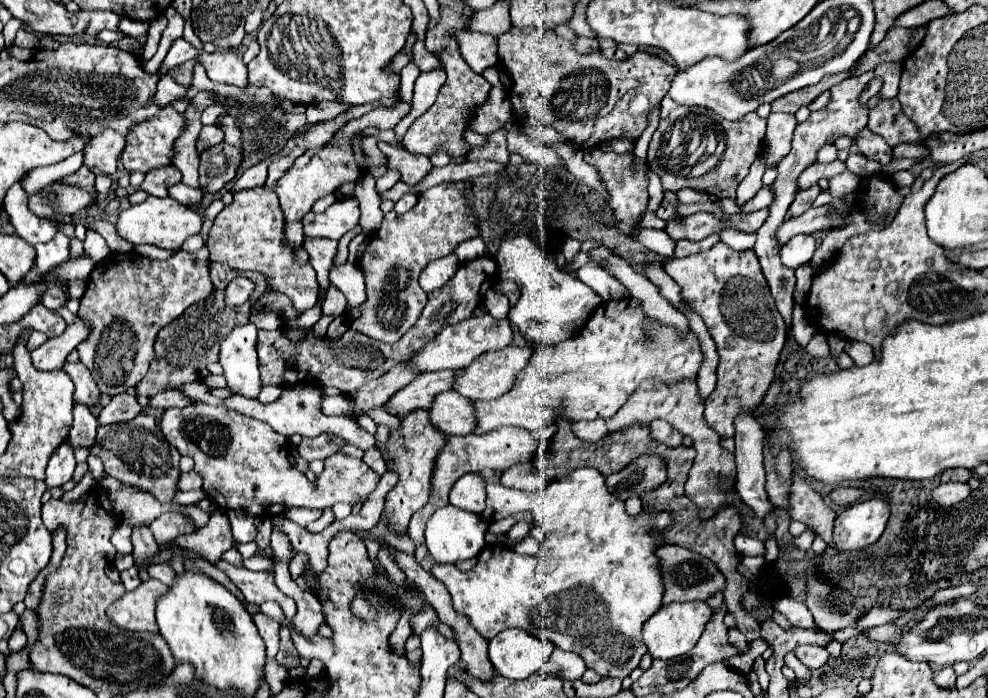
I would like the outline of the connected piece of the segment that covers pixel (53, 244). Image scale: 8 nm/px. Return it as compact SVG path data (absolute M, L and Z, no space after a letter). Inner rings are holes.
M56 232L56 236L50 242L36 244L36 272L46 274L56 264L68 260L68 244L70 238L64 232Z

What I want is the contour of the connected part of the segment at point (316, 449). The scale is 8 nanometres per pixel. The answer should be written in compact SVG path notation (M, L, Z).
M320 434L316 438L302 438L298 444L298 454L306 460L326 460L328 456L336 454L344 446L344 440L334 434Z

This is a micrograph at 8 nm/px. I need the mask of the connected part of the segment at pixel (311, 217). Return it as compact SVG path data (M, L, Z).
M356 198L338 200L330 208L326 208L322 214L308 212L302 218L304 234L340 240L348 230L352 230L358 224L358 216L360 216L360 210L358 210Z

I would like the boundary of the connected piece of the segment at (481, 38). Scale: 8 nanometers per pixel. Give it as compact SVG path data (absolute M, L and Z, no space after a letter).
M468 28L454 30L456 42L460 46L460 54L464 54L466 62L474 68L474 72L482 74L484 68L498 64L498 50L496 50L496 38L480 32L472 32Z

